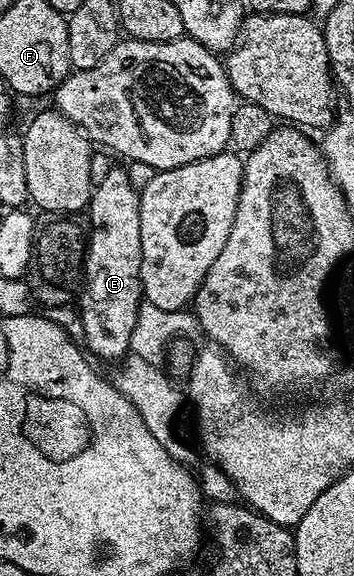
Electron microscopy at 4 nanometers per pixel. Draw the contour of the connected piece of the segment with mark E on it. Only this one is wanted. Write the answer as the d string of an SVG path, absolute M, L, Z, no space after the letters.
M112 165L105 175L105 181L93 187L89 203L91 226L87 239L87 257L85 259L85 278L83 295L77 301L81 324L85 324L85 346L92 355L96 354L105 361L114 363L130 351L130 337L137 322L138 308L144 301L141 284L141 212L139 211L140 191L130 183L126 169L122 165Z

